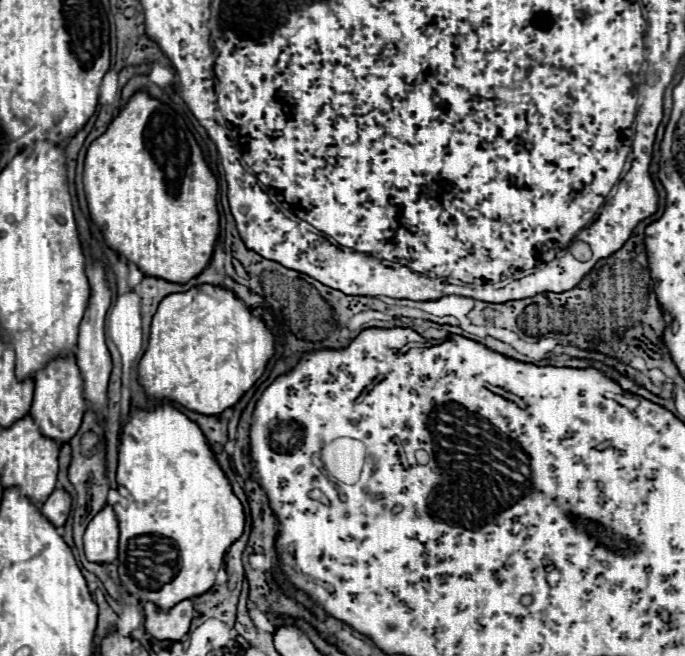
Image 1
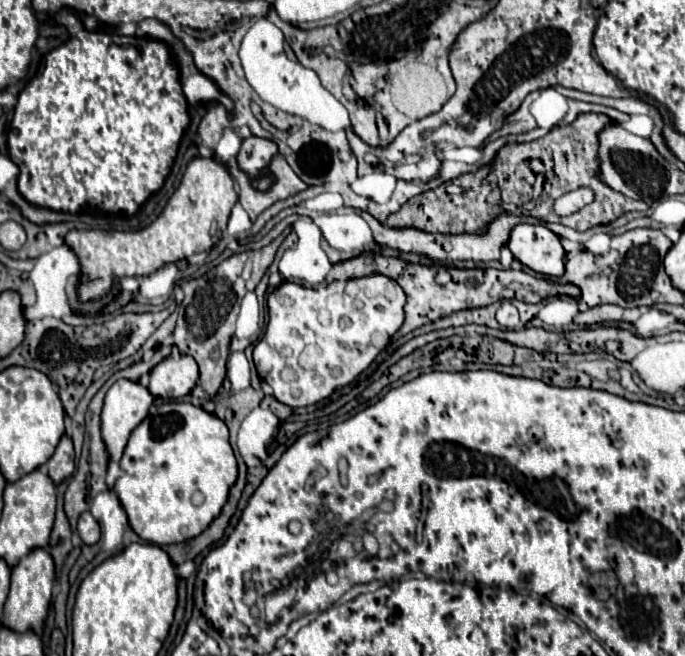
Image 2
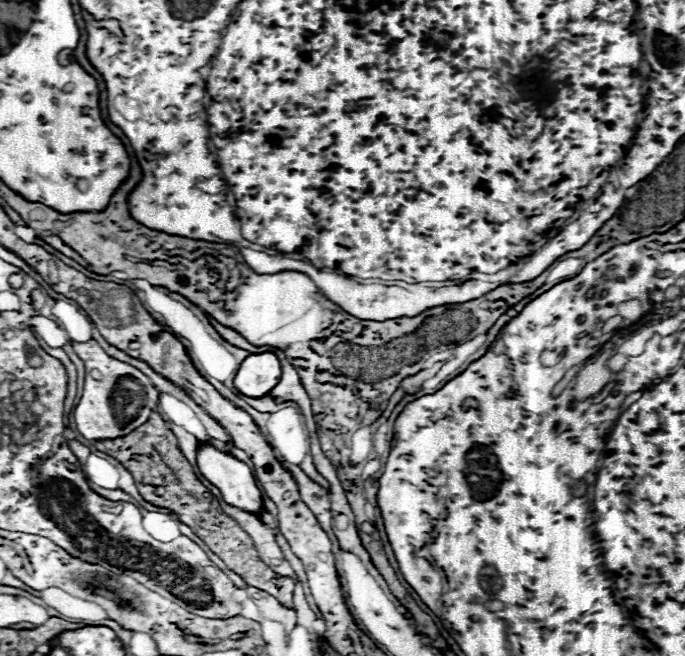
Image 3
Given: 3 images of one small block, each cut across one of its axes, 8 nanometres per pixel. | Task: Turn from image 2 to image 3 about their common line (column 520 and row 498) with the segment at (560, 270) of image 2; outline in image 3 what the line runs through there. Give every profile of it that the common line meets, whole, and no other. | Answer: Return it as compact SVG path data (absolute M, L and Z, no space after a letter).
M200 444L198 468L202 476L222 492L226 504L260 516L264 500L250 466L208 444Z

